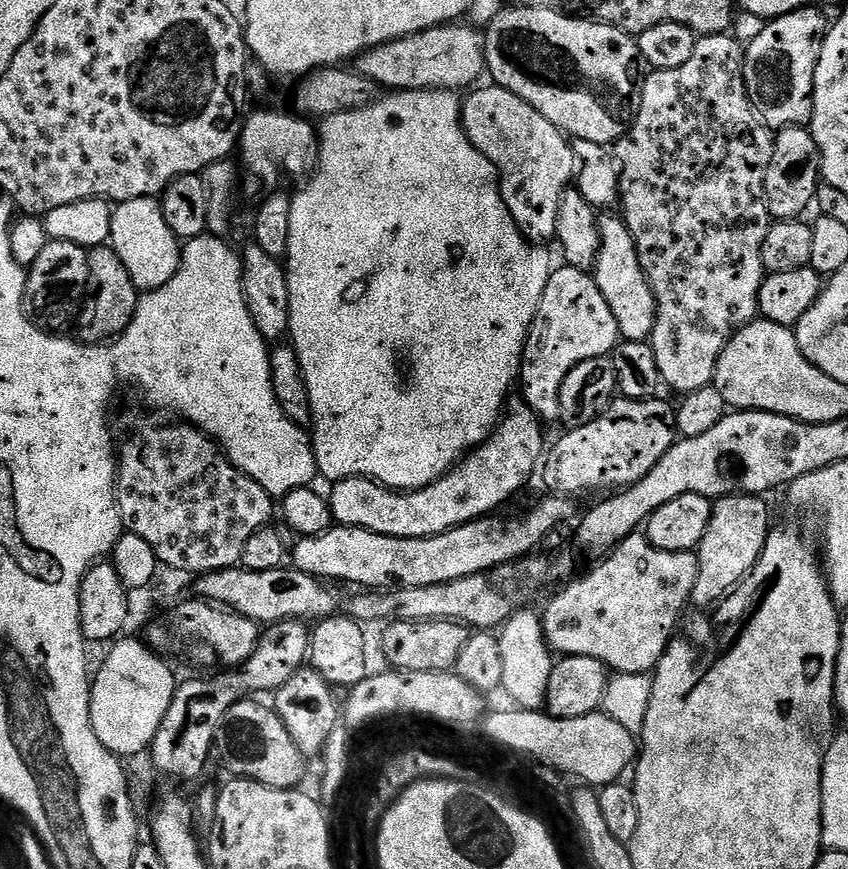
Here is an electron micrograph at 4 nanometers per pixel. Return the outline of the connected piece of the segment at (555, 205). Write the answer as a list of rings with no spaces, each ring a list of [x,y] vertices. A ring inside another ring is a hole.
[[[477,87],[463,97],[460,121],[464,124],[464,132],[468,141],[496,167],[500,193],[520,233],[534,245],[551,245],[556,240],[559,203],[562,202],[563,192],[573,183],[578,171],[578,161],[572,153],[572,144],[569,137],[553,126],[545,116],[538,114],[534,106],[522,102],[522,98],[518,98],[510,90],[487,87]]]

